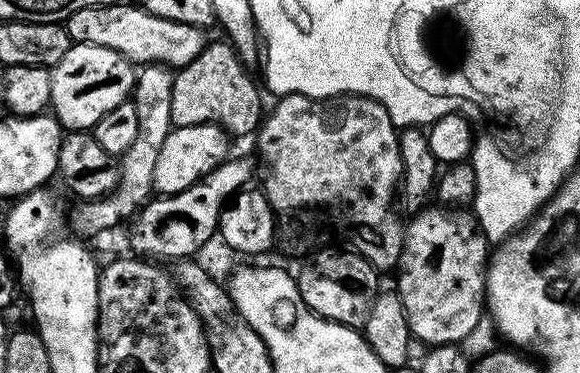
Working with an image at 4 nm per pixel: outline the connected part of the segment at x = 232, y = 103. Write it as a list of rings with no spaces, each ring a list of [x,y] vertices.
[[[208,41],[203,51],[188,66],[175,74],[173,84],[173,112],[171,121],[175,126],[192,126],[202,122],[214,122],[223,127],[228,135],[254,135],[265,114],[263,98],[250,78],[248,67],[237,56],[230,42]]]

